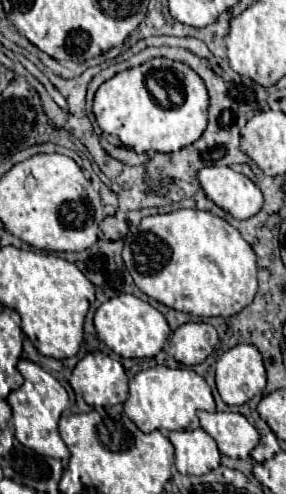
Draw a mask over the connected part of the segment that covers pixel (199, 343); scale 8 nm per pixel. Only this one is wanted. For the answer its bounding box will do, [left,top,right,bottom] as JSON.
[165,323,218,367]

